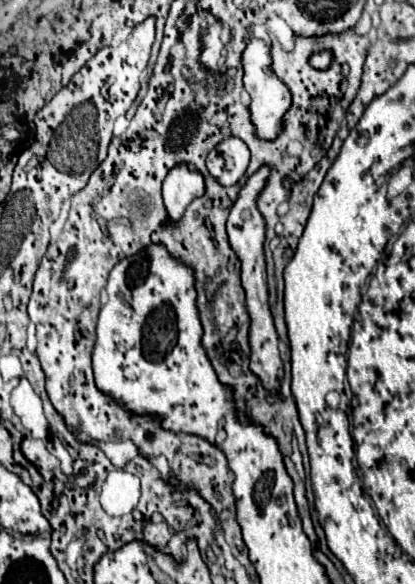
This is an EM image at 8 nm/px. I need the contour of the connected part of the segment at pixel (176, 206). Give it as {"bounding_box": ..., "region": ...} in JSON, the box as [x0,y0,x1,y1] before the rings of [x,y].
{"bounding_box":[163,164,205,220],"region":[[[177,164],[177,168],[171,168],[165,182],[163,182],[163,202],[165,202],[165,208],[169,212],[169,218],[171,220],[179,220],[185,212],[185,208],[197,198],[197,196],[203,196],[205,194],[205,180],[201,176],[201,172],[197,170],[189,170],[187,164]]]}

